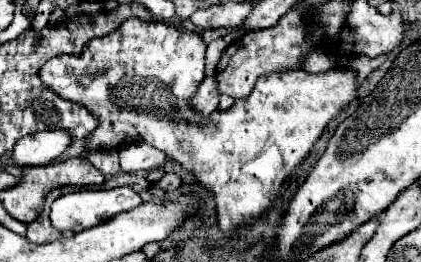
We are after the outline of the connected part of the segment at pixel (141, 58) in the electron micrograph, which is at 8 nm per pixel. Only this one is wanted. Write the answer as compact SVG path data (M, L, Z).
M127 18L115 32L103 36L103 38L93 38L79 56L75 54L63 54L63 56L55 56L51 60L47 60L43 64L43 68L39 70L39 78L41 82L51 88L57 96L69 100L69 102L77 102L81 106L85 106L93 116L97 116L97 128L85 138L85 152L89 154L91 150L121 150L123 146L127 144L135 144L135 142L145 142L149 146L155 146L159 150L163 150L169 158L173 158L175 162L179 162L185 170L189 170L195 180L199 182L199 186L207 188L213 198L215 198L215 216L217 216L217 226L223 234L235 234L237 230L257 222L261 218L261 214L273 204L273 200L277 198L283 182L291 176L291 172L307 158L307 154L311 152L313 144L321 138L325 126L343 110L347 108L347 104L357 96L357 72L355 70L349 70L349 68L337 68L337 70L327 70L327 72L319 72L319 74L309 74L305 70L291 70L291 72L273 72L269 76L261 76L253 88L253 92L249 94L249 98L245 100L235 100L235 104L227 110L215 110L211 112L207 118L197 112L193 106L191 106L191 98L197 94L199 90L199 84L204 79L204 74L201 71L204 71L205 68L205 53L207 50L207 45L199 36L197 32L193 30L185 30L185 28L179 28L179 26L173 26L173 24L167 24L167 22L159 22L159 20L153 20L153 22L141 22L141 18Z

